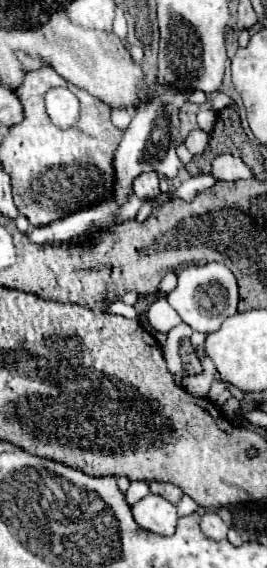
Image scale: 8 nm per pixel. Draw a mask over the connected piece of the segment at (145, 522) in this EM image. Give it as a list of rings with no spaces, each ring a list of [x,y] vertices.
[[[149,494],[137,504],[131,506],[131,512],[135,516],[135,522],[149,532],[161,534],[161,536],[173,536],[175,524],[177,524],[177,508],[167,502],[161,496]]]

